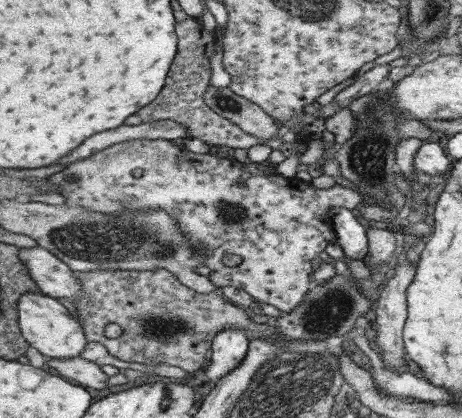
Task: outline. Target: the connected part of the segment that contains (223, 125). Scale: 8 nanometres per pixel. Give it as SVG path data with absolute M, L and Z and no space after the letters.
M189 16L184 21L178 22L178 39L179 54L177 59L173 61L174 65L169 79L165 87L162 88L161 94L158 95L154 103L148 104L141 111L136 112L136 114L126 120L125 124L138 126L138 124L156 120L176 120L176 122L180 122L180 124L184 124L188 128L188 138L198 138L210 147L227 146L248 151L260 143L266 143L266 145L272 145L274 149L286 150L287 143L283 138L263 140L246 134L240 126L233 124L228 118L216 114L206 104L205 94L210 86L210 80L212 80L212 62L210 60L217 56L218 53L219 38L217 31L206 28L202 19Z

